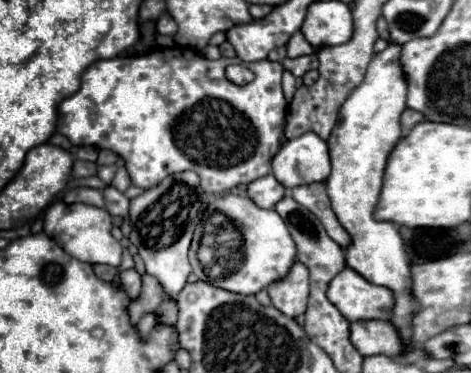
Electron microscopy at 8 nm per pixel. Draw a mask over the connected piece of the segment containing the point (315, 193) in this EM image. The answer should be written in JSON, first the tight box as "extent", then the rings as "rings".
{"extent":[293,183,349,247],"rings":[[[311,183],[311,185],[295,187],[293,189],[293,199],[297,203],[301,203],[305,209],[309,209],[323,223],[327,235],[333,241],[337,241],[341,247],[347,247],[349,235],[339,225],[333,209],[331,209],[331,203],[329,203],[329,197],[327,197],[327,191],[325,191],[325,185],[323,183]]]}

